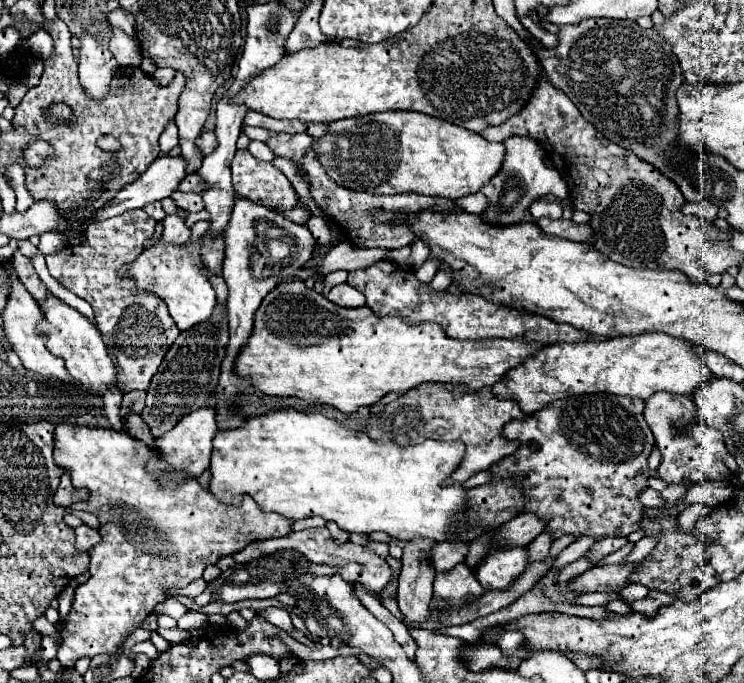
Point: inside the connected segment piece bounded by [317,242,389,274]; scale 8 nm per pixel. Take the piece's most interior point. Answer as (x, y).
(343, 256)

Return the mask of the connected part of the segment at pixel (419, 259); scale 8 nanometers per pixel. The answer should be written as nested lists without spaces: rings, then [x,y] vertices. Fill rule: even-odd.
[[[417,240],[411,248],[413,248],[413,254],[411,254],[411,264],[409,264],[409,266],[411,266],[413,270],[417,270],[417,268],[429,258],[431,248],[427,246],[427,242],[421,242],[421,240]]]

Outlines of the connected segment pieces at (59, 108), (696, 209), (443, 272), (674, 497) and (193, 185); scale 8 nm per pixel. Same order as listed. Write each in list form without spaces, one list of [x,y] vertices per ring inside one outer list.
[[[53,104],[53,106],[51,106],[51,114],[53,114],[61,124],[65,124],[67,120],[71,120],[71,118],[73,118],[71,108],[69,108],[69,106],[65,106],[65,104]]]
[[[703,200],[703,202],[697,202],[697,204],[689,204],[689,202],[687,202],[687,204],[683,206],[683,212],[685,212],[685,214],[695,214],[695,216],[699,216],[703,222],[713,224],[715,218],[717,218],[719,208],[717,208],[715,204],[711,204],[711,202]]]
[[[443,266],[443,268],[435,274],[435,278],[433,278],[429,284],[431,284],[431,288],[435,288],[435,290],[447,290],[447,288],[451,286],[451,280],[453,280],[451,276],[453,276],[453,274],[447,272],[447,268]]]
[[[671,484],[665,490],[661,490],[661,496],[667,502],[679,502],[687,494],[687,490],[689,490],[689,486],[685,486],[685,484]]]
[[[195,173],[185,177],[179,185],[179,190],[181,192],[194,192],[201,193],[205,189],[205,182],[201,180],[201,177]]]

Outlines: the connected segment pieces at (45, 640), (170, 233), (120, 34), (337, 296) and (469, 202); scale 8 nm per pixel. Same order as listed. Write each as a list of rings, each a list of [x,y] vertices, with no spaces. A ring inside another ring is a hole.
[[[42,636],[41,664],[47,666],[51,659],[56,658],[57,650],[58,646],[52,637]]]
[[[167,214],[163,220],[163,240],[183,244],[191,238],[191,228],[185,224],[185,220],[179,214]]]
[[[113,28],[109,48],[119,62],[119,66],[139,66],[141,50],[139,50],[139,42],[133,36],[127,36],[123,30]]]
[[[349,284],[333,286],[331,292],[327,294],[327,298],[331,298],[331,302],[335,300],[335,304],[339,304],[339,306],[363,306],[365,304],[363,292],[359,292],[357,288],[353,288]]]
[[[477,192],[477,194],[471,194],[471,196],[465,196],[465,198],[457,200],[457,204],[459,204],[465,212],[481,214],[481,212],[483,212],[483,206],[487,204],[487,198],[483,198],[483,194]]]

